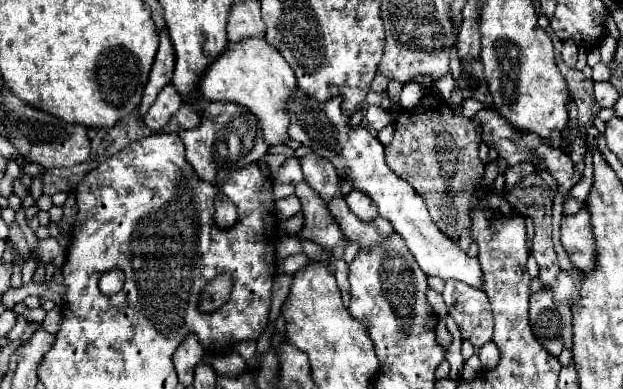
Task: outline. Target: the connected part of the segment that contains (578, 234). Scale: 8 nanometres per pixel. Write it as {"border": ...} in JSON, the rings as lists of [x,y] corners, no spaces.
{"border":[[[582,207],[574,215],[564,215],[560,221],[560,241],[568,253],[572,265],[580,271],[590,271],[596,263],[594,235],[590,225],[590,213]]]}

